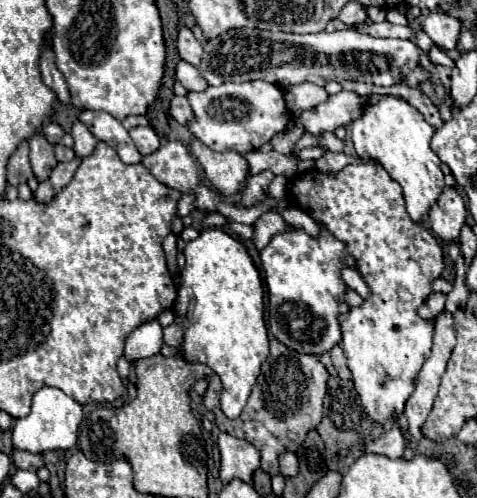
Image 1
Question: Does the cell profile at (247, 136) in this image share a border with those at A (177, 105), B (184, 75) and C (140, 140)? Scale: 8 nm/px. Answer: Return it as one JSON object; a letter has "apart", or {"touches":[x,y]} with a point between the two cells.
{"A":{"touches":[191,108]},"B":{"touches":[198,91]},"C":"apart"}

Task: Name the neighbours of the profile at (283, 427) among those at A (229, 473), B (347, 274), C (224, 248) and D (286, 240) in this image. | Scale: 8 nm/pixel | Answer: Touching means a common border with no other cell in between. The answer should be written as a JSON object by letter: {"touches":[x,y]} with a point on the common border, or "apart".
{"A":{"touches":[248,442]},"B":"apart","C":{"touches":[251,388]},"D":{"touches":[291,348]}}

